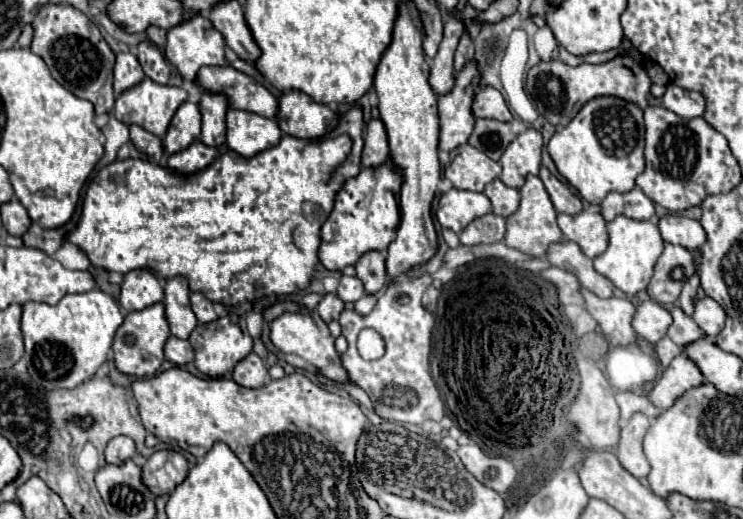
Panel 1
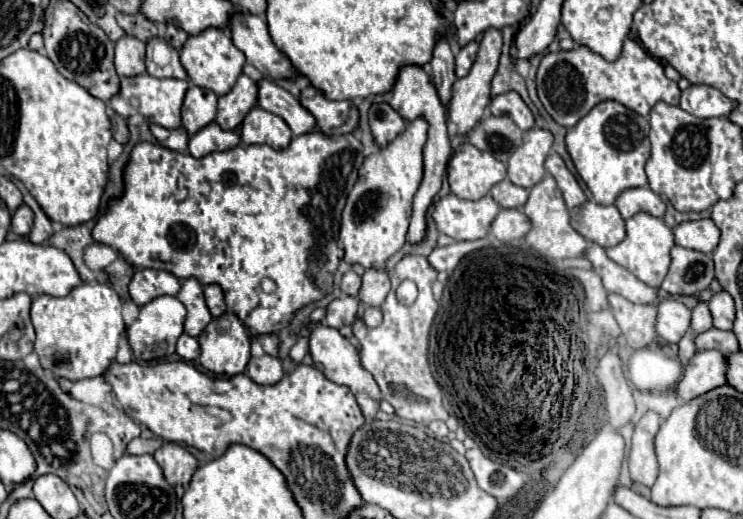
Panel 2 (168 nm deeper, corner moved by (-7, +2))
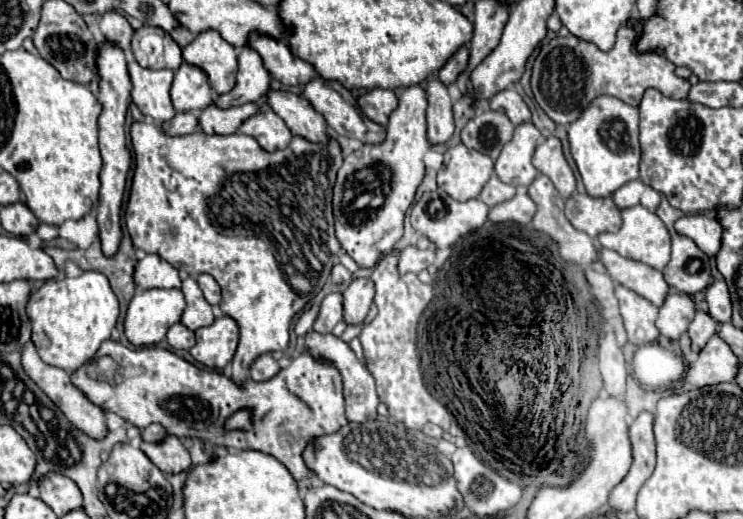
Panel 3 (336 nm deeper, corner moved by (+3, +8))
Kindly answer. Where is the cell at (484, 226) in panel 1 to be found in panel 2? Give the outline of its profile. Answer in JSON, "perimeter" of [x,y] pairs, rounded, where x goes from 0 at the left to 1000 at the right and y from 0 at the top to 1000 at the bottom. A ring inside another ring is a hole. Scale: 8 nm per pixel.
{"perimeter":[[[676,403],[668,422],[662,426],[659,437],[659,453],[673,461],[676,468],[692,464],[692,461],[703,461],[713,441],[713,426],[711,418],[697,407],[697,403]]]}

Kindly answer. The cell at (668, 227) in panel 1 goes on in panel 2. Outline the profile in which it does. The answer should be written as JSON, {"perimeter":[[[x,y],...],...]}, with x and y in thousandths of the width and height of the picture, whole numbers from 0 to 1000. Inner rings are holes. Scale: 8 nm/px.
{"perimeter":[[[958,422],[923,426],[907,437],[907,461],[918,476],[958,487],[969,464],[969,445]]]}

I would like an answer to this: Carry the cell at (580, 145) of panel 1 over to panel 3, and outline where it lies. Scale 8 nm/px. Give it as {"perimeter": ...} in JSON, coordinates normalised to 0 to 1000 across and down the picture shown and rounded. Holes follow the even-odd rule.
{"perimeter":[[[810,183],[783,218],[783,225],[764,245],[767,291],[783,337],[786,360],[797,380],[821,380],[840,353],[859,345],[861,276],[859,276],[859,210]]]}

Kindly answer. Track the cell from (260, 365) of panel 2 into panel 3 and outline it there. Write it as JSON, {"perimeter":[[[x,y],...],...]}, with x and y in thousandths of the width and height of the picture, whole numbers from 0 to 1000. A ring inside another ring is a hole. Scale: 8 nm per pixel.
{"perimeter":[[[350,684],[339,707],[336,707],[336,726],[342,734],[361,734],[366,730],[371,719],[377,715],[377,703],[371,699],[371,692],[366,684]]]}

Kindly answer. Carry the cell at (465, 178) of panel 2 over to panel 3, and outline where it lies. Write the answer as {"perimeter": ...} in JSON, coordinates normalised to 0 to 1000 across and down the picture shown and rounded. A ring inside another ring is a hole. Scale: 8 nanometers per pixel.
{"perimeter":[[[627,279],[606,283],[590,329],[590,360],[614,387],[641,383],[665,333],[665,310]]]}

